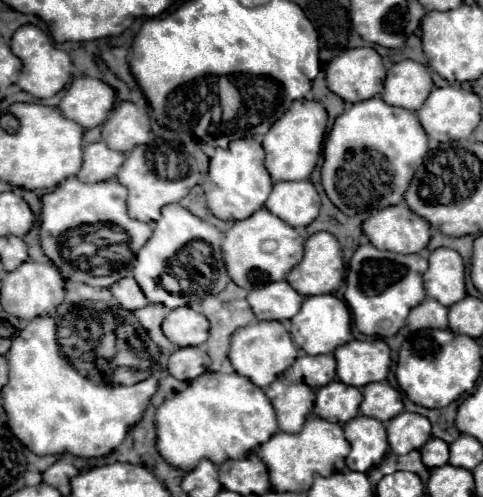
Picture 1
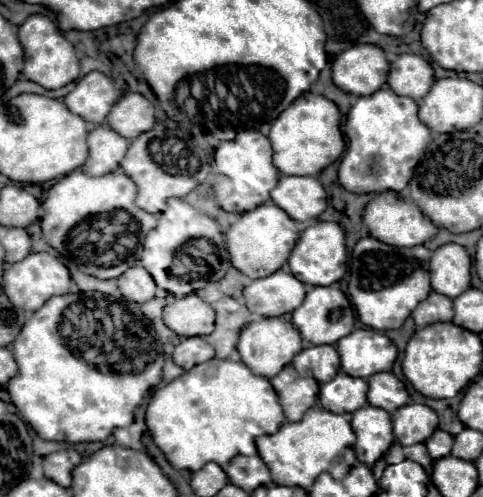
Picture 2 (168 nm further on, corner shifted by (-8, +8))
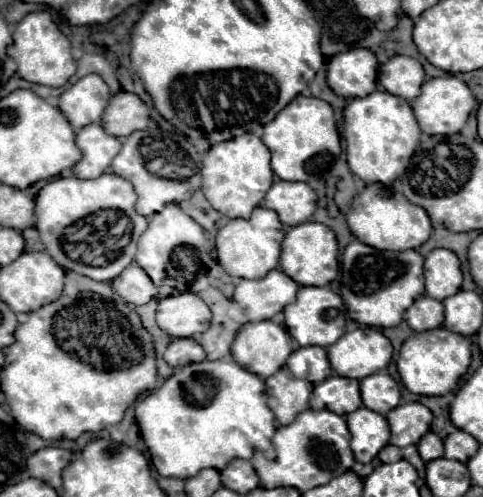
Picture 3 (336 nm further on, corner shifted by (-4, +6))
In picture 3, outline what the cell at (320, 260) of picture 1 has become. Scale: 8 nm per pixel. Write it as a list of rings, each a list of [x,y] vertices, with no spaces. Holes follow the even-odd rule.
[[[318,222],[292,226],[282,242],[280,268],[300,286],[328,286],[338,274],[338,242],[334,232]]]

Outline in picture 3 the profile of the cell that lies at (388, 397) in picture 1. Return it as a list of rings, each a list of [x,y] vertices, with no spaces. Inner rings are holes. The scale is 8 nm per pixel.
[[[378,372],[360,380],[360,394],[364,406],[382,416],[400,404],[400,388],[388,372]]]

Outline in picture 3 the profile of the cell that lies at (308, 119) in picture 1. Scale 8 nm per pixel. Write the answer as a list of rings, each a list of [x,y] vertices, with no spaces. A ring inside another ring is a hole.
[[[296,96],[268,126],[264,126],[262,142],[272,152],[272,170],[280,180],[310,182],[326,174],[340,156],[340,136],[332,106],[318,98]]]

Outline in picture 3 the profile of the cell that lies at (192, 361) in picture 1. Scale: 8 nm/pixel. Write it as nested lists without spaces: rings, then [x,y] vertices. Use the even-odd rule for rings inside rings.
[[[176,338],[170,342],[170,346],[164,352],[164,360],[172,366],[172,368],[180,368],[192,362],[202,362],[206,360],[206,352],[204,348],[194,342],[192,338]]]

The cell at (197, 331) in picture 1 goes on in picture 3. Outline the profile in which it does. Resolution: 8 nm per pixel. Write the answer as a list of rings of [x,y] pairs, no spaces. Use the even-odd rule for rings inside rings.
[[[182,292],[158,300],[156,322],[172,338],[190,338],[206,332],[210,318],[210,308],[198,294]]]

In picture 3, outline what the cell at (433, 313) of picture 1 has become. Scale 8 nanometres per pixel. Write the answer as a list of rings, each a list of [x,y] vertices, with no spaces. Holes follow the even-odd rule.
[[[420,296],[408,310],[406,310],[406,322],[414,332],[434,330],[444,324],[444,306],[442,302]]]

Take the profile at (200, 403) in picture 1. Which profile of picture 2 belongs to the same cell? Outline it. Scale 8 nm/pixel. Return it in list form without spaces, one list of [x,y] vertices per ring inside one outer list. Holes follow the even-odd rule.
[[[212,358],[184,372],[174,382],[156,390],[146,424],[154,444],[166,454],[174,468],[200,470],[206,462],[226,464],[234,456],[254,456],[254,440],[276,432],[284,422],[280,400],[270,380],[252,374],[246,364]]]

